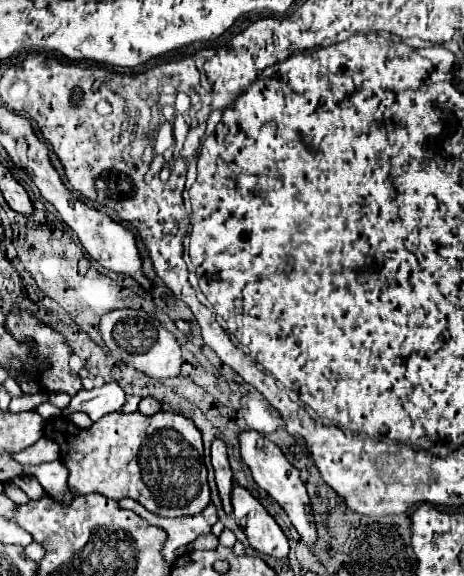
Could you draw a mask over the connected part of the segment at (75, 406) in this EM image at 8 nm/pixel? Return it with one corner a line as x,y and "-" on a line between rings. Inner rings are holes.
106,382
100,388
94,390
80,390
76,396
72,396
68,408
62,410
64,416
70,416
72,412
88,412
88,416
96,422
104,414
116,412
126,402
124,390
116,382

